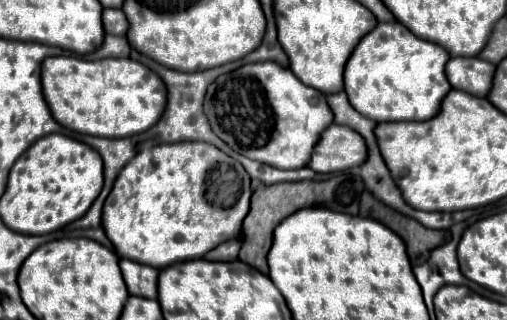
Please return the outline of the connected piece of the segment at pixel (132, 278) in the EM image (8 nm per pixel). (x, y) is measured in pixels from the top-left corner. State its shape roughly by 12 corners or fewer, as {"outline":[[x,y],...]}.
{"outline":[[120,259],[130,295],[158,299],[158,269]]}

